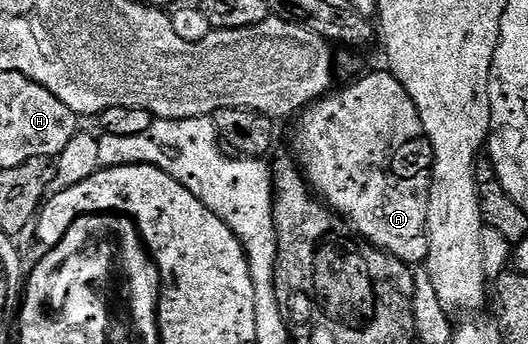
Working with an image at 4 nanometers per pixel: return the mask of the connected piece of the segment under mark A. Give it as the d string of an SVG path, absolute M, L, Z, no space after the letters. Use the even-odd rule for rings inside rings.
M383 71L372 72L354 81L349 88L341 92L333 91L303 109L302 115L295 121L296 141L292 144L296 151L294 160L309 189L337 217L344 219L345 216L353 224L351 227L364 235L361 237L367 243L389 252L403 264L420 266L428 258L432 147L410 94L391 71Z

